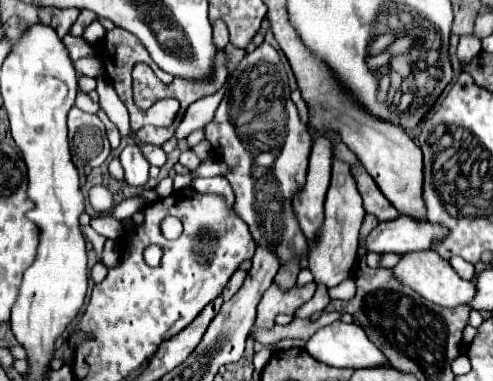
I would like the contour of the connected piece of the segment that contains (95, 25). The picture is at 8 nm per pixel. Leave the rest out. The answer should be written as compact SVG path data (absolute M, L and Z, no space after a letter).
M99 20L91 22L89 28L83 32L83 40L89 42L89 44L97 44L103 36L105 36L105 28L99 24Z

